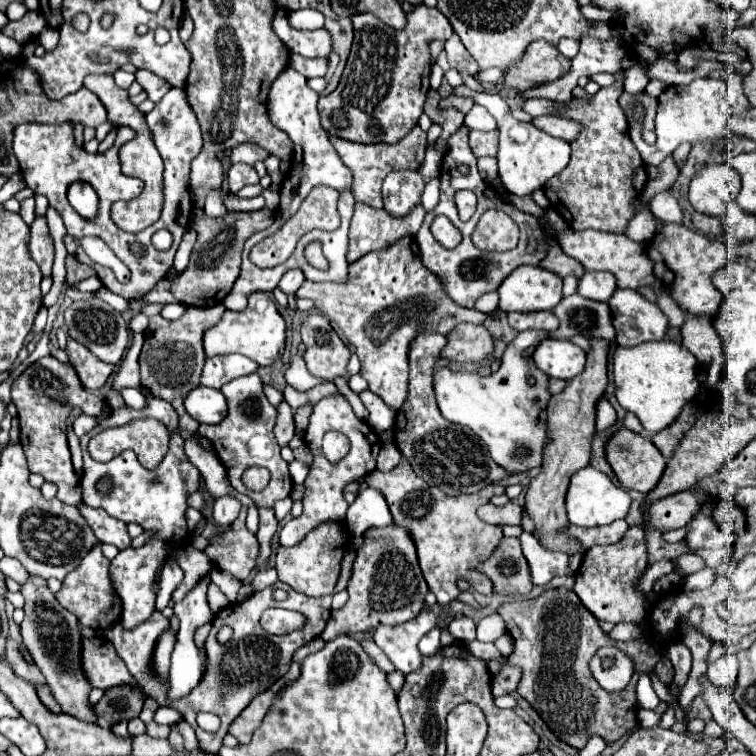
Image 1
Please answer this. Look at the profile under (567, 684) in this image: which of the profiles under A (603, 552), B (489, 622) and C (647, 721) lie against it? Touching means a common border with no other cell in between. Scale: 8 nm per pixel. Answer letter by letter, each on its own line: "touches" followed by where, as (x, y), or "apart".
A: touches (584, 605)
B: touches (502, 621)
C: touches (637, 717)

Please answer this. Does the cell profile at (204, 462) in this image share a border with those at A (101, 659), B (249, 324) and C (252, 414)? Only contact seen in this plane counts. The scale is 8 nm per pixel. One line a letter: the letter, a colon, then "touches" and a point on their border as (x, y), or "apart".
A: apart
B: apart
C: touches (224, 468)

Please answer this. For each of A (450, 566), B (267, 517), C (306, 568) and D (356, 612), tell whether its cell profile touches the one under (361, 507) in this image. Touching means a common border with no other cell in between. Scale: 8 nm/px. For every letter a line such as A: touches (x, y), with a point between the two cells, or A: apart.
A: touches (385, 500)
B: apart
C: touches (347, 529)
D: touches (377, 526)

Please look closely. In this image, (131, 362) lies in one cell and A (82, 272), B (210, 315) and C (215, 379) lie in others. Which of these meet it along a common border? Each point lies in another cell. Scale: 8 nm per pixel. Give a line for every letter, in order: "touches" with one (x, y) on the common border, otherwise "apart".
A: apart
B: touches (138, 359)
C: apart

